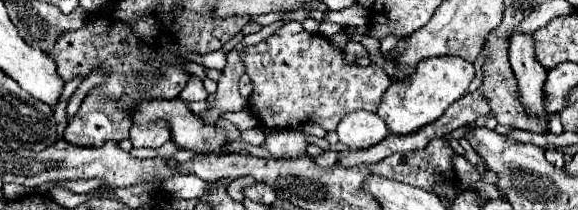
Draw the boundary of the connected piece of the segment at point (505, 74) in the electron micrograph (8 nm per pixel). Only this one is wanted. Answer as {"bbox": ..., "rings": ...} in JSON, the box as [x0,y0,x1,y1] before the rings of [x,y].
{"bbox":[481,31,549,133],"rings":[[[489,31],[489,35],[485,37],[485,45],[483,45],[483,83],[481,83],[481,91],[483,97],[487,99],[491,113],[495,115],[499,125],[509,125],[513,129],[525,129],[525,131],[533,131],[533,133],[549,133],[549,129],[545,127],[545,123],[541,123],[541,119],[533,119],[529,115],[525,115],[525,109],[521,107],[519,99],[517,99],[517,81],[513,77],[511,65],[509,65],[509,37],[499,35],[497,31]]]}

